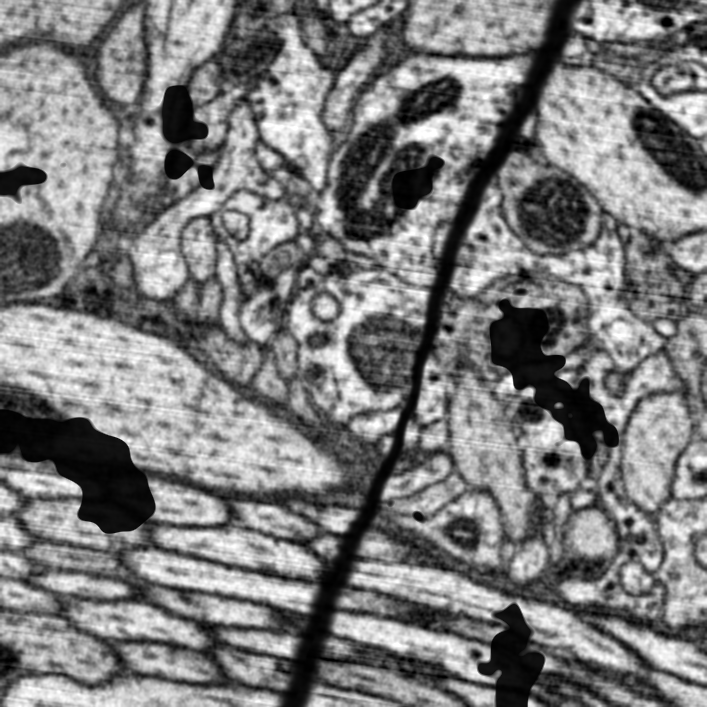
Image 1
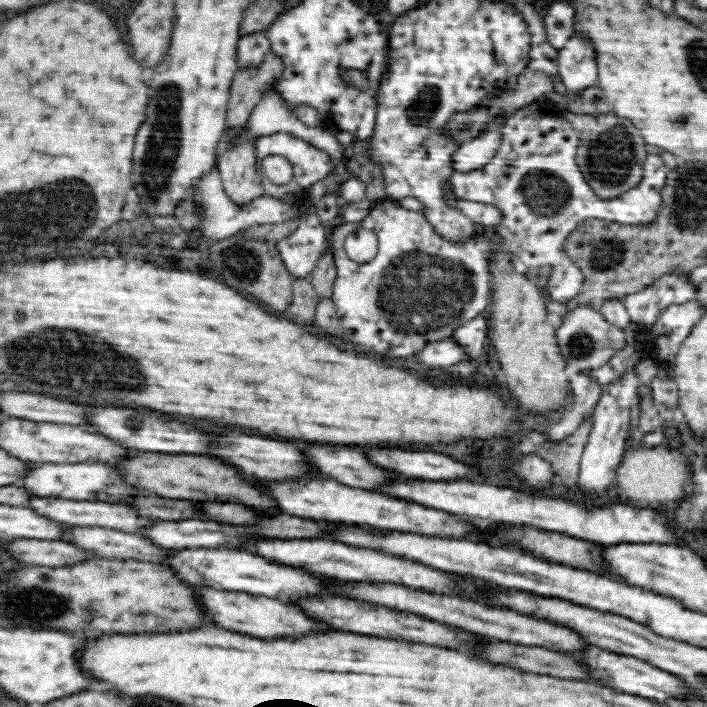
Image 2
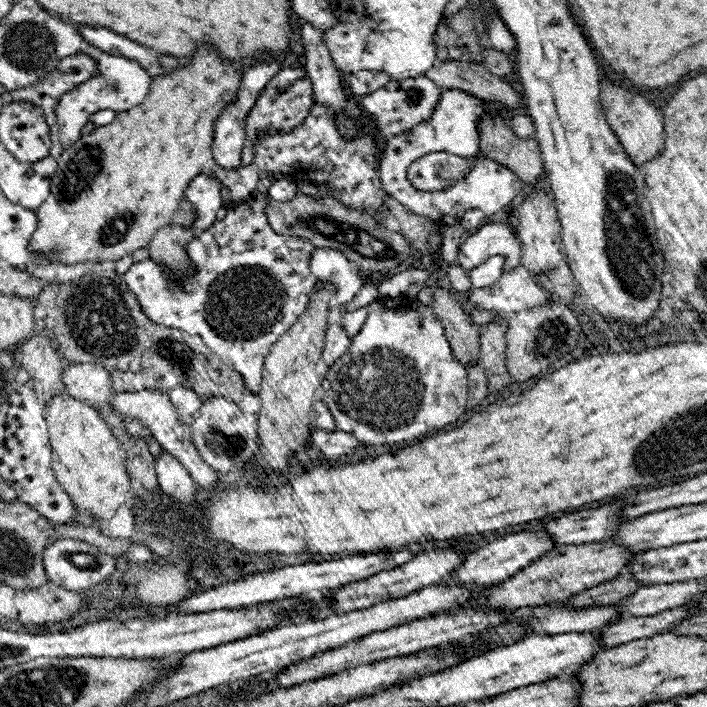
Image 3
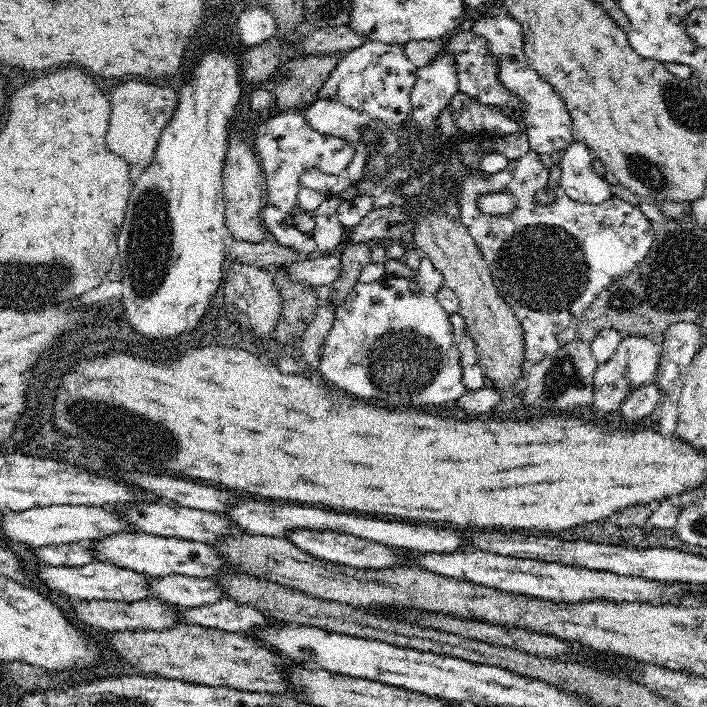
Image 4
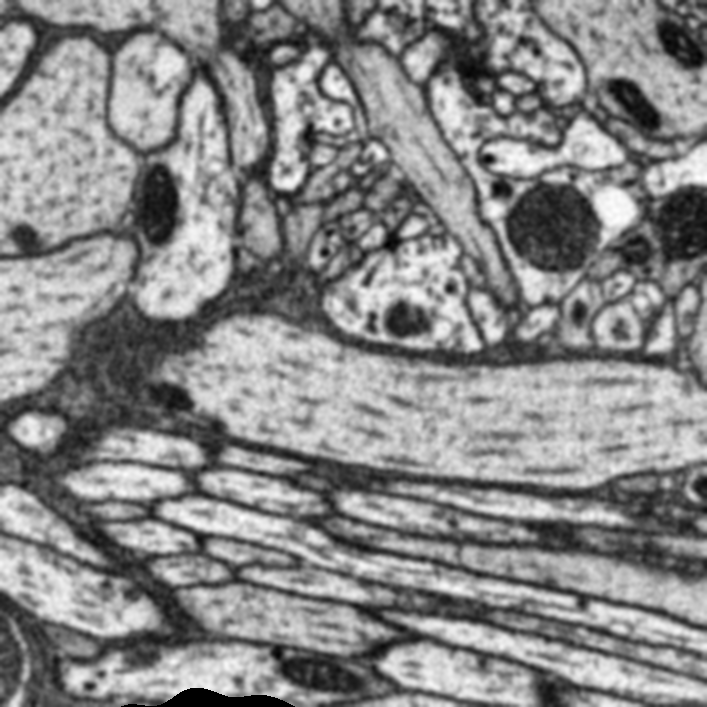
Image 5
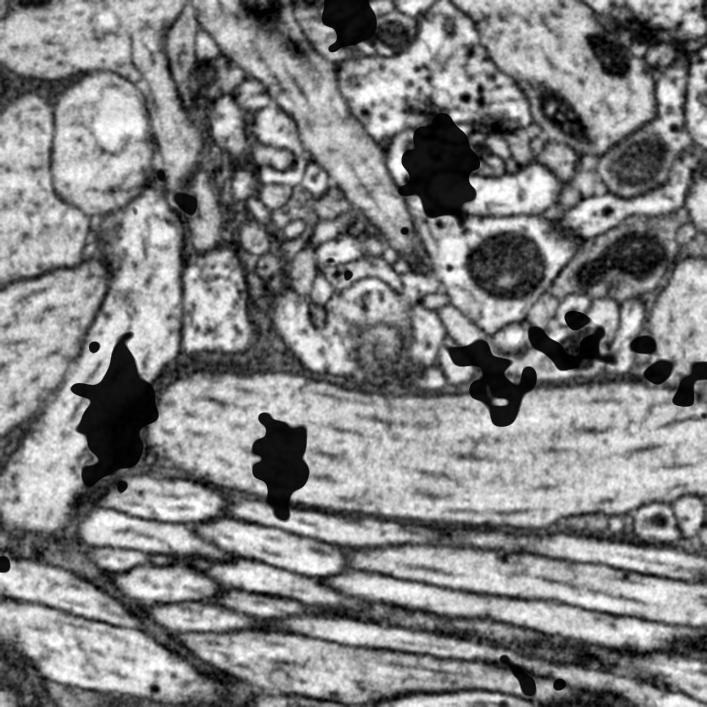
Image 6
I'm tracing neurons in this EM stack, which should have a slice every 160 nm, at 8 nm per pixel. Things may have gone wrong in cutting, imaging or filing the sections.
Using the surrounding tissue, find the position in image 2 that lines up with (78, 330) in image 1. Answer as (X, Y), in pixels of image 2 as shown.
(117, 273)

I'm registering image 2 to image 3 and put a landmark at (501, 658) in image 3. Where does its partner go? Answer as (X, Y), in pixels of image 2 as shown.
(318, 572)

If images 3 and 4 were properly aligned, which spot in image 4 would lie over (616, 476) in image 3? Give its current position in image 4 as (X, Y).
(178, 458)

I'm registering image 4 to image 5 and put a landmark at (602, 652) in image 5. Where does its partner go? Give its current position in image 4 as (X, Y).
(595, 696)

